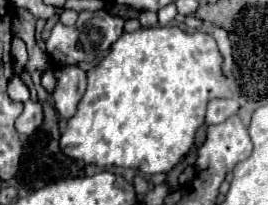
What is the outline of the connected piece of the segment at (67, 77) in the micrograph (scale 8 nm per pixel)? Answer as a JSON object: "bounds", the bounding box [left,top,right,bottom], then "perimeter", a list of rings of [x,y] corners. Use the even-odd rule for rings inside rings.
{"bounds":[51,65,87,119],"perimeter":[[[77,65],[59,67],[53,71],[53,75],[55,75],[55,89],[51,93],[53,105],[63,119],[69,119],[75,113],[77,103],[85,93],[87,75]]]}

